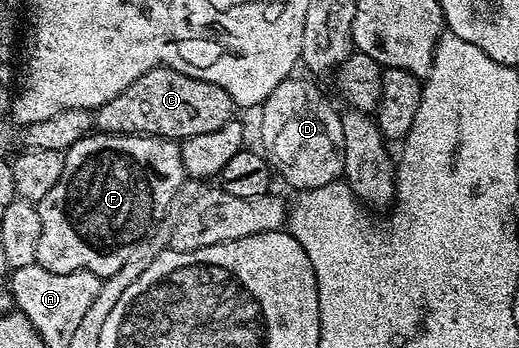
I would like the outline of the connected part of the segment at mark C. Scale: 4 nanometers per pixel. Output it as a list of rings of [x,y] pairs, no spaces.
[[[160,67],[148,70],[135,79],[115,99],[98,105],[93,113],[94,126],[103,133],[124,133],[126,135],[140,135],[142,137],[168,137],[170,139],[184,139],[191,135],[207,135],[207,131],[219,131],[223,123],[234,120],[235,106],[231,95],[223,91],[215,83],[195,79],[191,75],[181,74],[177,70]]]

